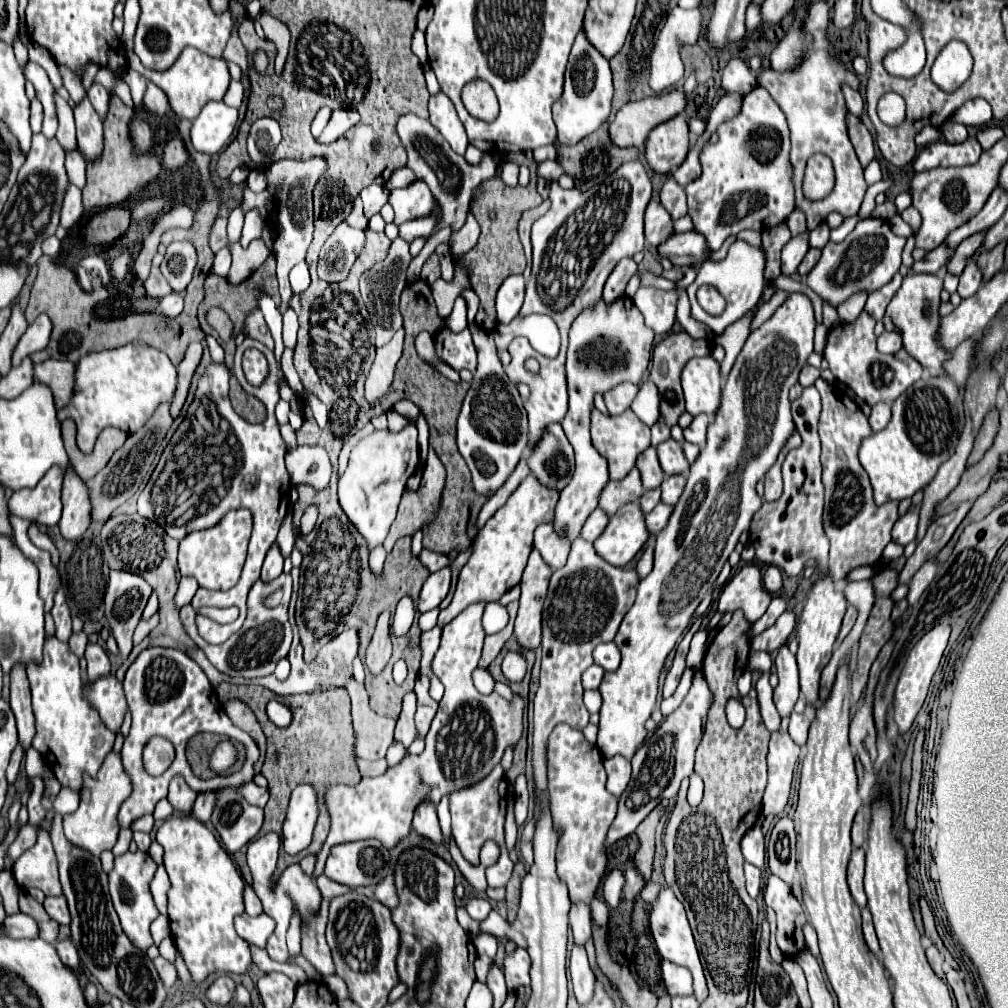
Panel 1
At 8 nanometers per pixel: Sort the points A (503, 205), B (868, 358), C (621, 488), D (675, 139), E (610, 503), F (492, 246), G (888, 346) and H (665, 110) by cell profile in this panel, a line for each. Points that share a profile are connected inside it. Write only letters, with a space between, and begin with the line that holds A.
A F
B
C E
D
G
H

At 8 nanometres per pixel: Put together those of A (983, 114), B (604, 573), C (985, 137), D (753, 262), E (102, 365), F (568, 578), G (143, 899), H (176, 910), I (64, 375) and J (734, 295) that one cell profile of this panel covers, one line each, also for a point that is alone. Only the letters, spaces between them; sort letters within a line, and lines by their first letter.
A
B F
C
D J
E
G
H
I

